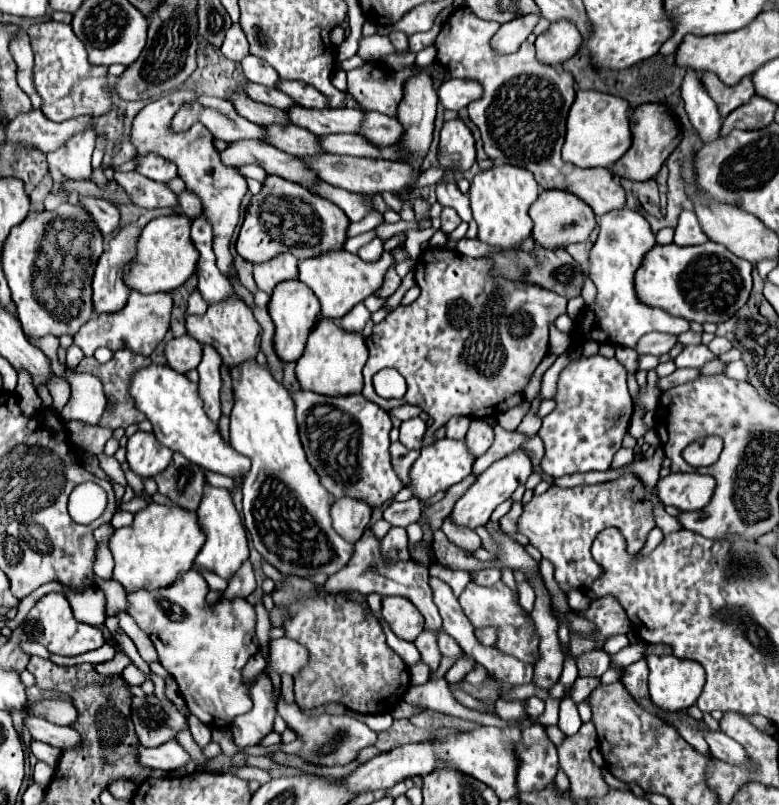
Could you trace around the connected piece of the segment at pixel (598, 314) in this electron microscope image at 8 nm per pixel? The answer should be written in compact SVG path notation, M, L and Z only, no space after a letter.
M622 208L604 214L598 226L600 234L590 250L590 268L588 268L588 276L596 284L598 294L596 300L584 308L580 322L576 320L576 328L572 332L574 340L578 344L598 342L598 344L632 348L638 342L638 338L648 332L664 332L664 334L686 332L690 326L684 318L672 316L662 308L654 308L640 302L634 292L634 274L642 266L642 260L648 254L648 250L656 244L648 220L630 208Z

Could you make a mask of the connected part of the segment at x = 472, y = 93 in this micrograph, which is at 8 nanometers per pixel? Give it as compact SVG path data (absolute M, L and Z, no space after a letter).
M448 78L438 88L438 98L448 110L464 110L470 102L482 96L482 86L474 80L454 80Z

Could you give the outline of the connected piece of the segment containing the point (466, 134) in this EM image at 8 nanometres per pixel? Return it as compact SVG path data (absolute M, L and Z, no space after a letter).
M448 120L440 132L440 164L446 170L468 170L476 160L476 148L470 128L460 120Z

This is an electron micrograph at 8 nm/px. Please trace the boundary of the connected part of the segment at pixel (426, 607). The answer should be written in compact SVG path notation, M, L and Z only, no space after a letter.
M370 530L364 532L364 536L356 542L356 550L354 550L354 556L352 560L348 562L350 566L346 566L344 570L340 570L338 574L330 576L326 580L326 584L320 588L320 592L314 592L314 596L322 596L322 594L336 594L340 590L358 590L362 592L364 596L372 594L372 592L378 592L382 596L404 596L408 598L410 602L414 602L414 606L422 612L422 616L426 618L426 630L434 632L436 634L436 642L438 642L438 648L440 648L440 654L446 656L446 658L452 658L452 660L458 660L462 658L462 648L458 646L458 642L444 632L442 628L442 618L438 614L438 608L434 604L434 598L432 598L432 588L428 584L430 580L430 574L428 574L428 568L418 564L418 562L398 562L398 564L392 564L392 566L386 566L380 558L380 550L378 550L378 540L372 536Z

